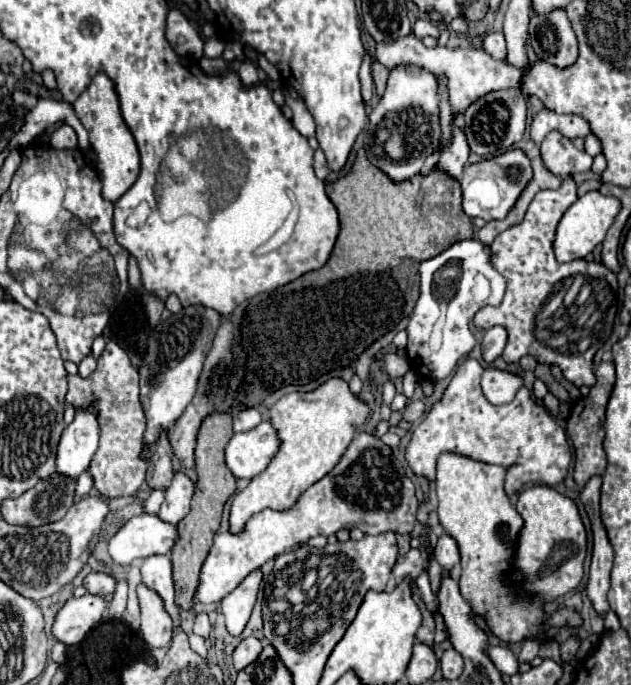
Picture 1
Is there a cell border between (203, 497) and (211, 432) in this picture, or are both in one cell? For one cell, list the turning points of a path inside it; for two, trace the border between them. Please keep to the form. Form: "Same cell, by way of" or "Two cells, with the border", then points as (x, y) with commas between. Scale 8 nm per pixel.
Same cell, by way of (204, 496)

